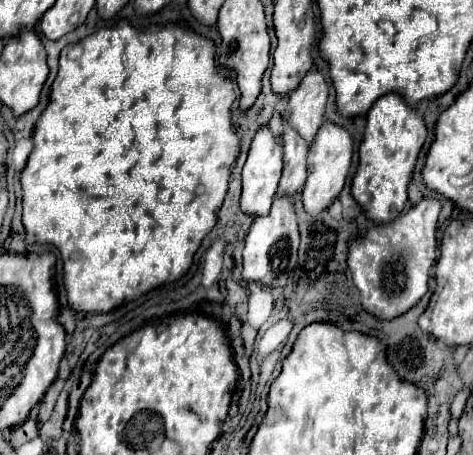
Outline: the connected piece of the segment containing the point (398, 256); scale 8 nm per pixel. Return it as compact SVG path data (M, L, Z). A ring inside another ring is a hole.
M427 197L409 211L403 211L395 221L375 225L365 237L351 241L347 263L353 283L361 293L361 305L369 315L377 319L395 319L417 305L427 293L429 271L435 261L439 211L441 203L433 197Z

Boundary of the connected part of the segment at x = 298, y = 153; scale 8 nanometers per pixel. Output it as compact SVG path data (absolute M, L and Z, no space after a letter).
M289 123L285 125L285 135L283 135L283 177L279 181L279 189L277 195L289 195L293 197L295 193L301 193L305 187L305 179L307 179L307 169L305 169L305 161L307 161L307 151L309 145L297 135L297 131L293 131L289 127Z

